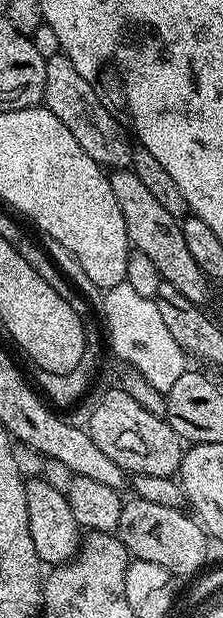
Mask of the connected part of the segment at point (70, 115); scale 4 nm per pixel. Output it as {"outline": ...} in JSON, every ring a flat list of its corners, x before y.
{"outline":[[62,52,47,59,45,64,43,102,46,109,51,110,53,116,57,116,57,120,61,120,61,124,65,124,65,128,69,128,69,132,73,132,77,144,81,144,81,148,85,148,85,152,89,152,89,156,93,156,93,160,98,166,104,168,130,167,133,142,128,131,125,126,125,131,123,131,122,124,110,114,112,111,109,109,108,103,99,98,99,94,91,87,89,80,85,80,85,76,81,76,81,72,77,72,77,68,73,68,73,60,69,60]]}

